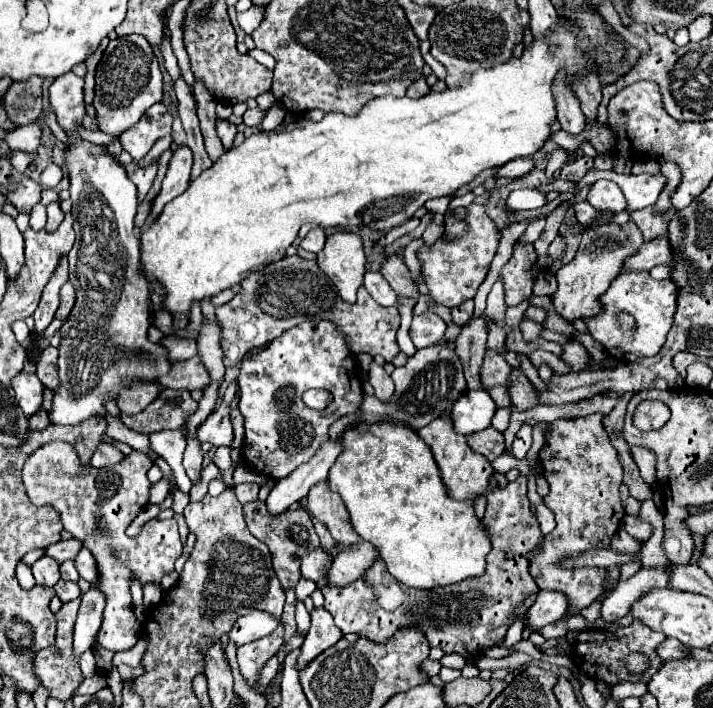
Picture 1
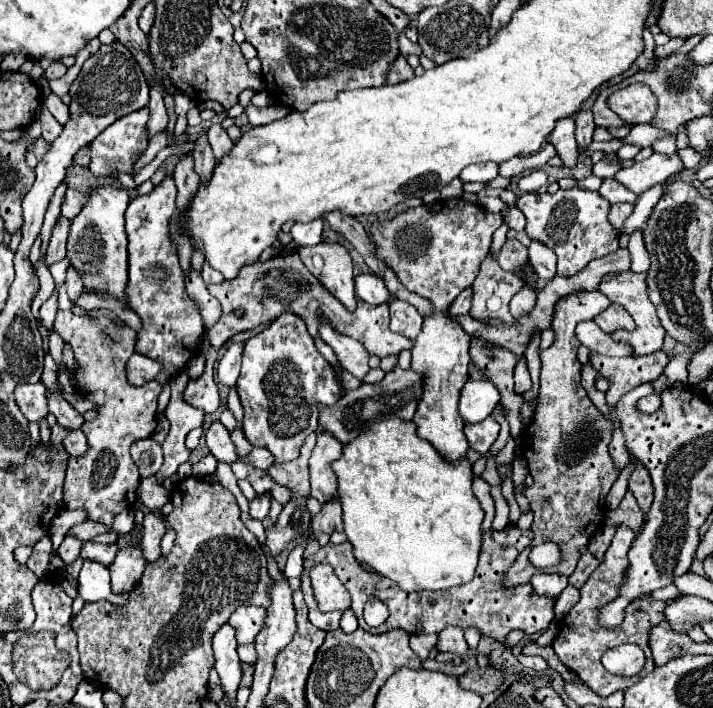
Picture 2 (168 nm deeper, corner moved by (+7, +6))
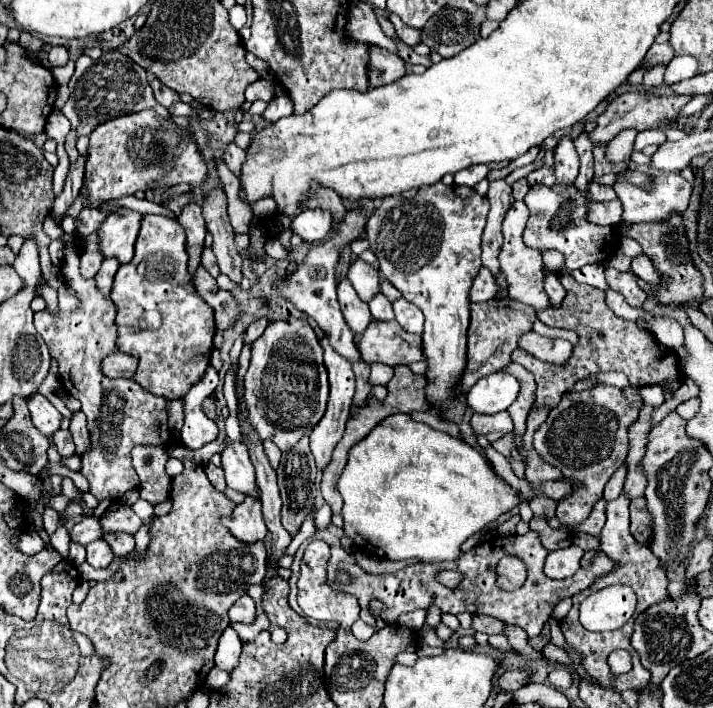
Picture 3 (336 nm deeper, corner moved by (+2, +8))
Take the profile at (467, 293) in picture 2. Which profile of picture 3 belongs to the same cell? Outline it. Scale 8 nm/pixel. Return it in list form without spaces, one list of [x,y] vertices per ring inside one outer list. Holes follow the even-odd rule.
[[[481,267],[479,275],[473,281],[471,287],[471,301],[479,303],[479,301],[487,301],[493,299],[497,295],[497,283],[495,277],[491,275],[491,271],[487,271],[487,267]]]

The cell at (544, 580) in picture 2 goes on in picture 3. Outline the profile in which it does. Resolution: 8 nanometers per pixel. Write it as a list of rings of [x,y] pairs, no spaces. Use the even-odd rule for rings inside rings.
[[[569,545],[559,551],[551,551],[545,559],[545,575],[551,579],[567,579],[575,575],[575,571],[581,567],[583,549],[577,545]]]

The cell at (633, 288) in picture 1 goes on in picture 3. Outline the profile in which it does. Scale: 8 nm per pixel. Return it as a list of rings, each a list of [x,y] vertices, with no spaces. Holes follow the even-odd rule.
[[[607,267],[605,269],[605,279],[607,279],[607,283],[613,291],[619,291],[627,299],[629,305],[643,307],[643,301],[645,301],[647,295],[637,285],[637,277],[633,273],[621,273],[613,267]]]

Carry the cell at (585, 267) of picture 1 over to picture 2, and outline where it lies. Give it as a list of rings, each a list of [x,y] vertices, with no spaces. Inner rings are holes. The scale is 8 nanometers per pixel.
[[[590,291],[590,293],[572,293],[570,297],[562,297],[562,301],[558,301],[558,305],[554,309],[554,319],[552,319],[550,329],[554,331],[556,337],[554,337],[554,343],[546,351],[540,353],[542,373],[540,373],[540,393],[536,399],[536,417],[532,419],[532,423],[528,425],[528,429],[524,433],[524,457],[528,461],[528,471],[534,479],[534,485],[530,489],[526,489],[524,495],[530,501],[530,509],[534,511],[534,523],[532,523],[534,539],[532,539],[530,547],[526,547],[520,553],[520,557],[514,561],[514,565],[506,571],[504,583],[508,587],[528,583],[532,575],[548,573],[548,571],[570,577],[576,569],[576,559],[578,559],[578,557],[574,557],[574,553],[578,553],[578,549],[582,545],[588,545],[592,535],[596,535],[604,527],[606,495],[618,477],[618,471],[614,469],[612,457],[608,453],[608,445],[612,439],[612,423],[592,405],[586,390],[580,384],[581,363],[577,358],[580,341],[578,341],[574,329],[580,321],[594,319],[608,305],[610,305],[610,301],[600,291]],[[544,541],[554,541],[558,545],[562,545],[562,551],[566,551],[566,561],[562,565],[538,569],[528,561],[530,549]]]

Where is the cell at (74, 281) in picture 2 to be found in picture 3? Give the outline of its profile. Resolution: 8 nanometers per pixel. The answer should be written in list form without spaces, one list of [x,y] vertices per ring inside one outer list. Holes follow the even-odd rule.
[[[85,251],[81,255],[81,275],[87,277],[87,279],[95,277],[99,267],[101,267],[101,263],[103,263],[103,255],[93,253],[93,251]]]

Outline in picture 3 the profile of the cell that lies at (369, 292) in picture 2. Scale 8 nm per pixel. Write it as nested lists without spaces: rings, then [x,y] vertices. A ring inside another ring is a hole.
[[[383,293],[375,295],[371,301],[369,301],[369,309],[371,309],[371,315],[373,319],[377,321],[391,321],[395,315],[393,315],[393,309],[391,309],[391,303],[387,301],[387,297]]]

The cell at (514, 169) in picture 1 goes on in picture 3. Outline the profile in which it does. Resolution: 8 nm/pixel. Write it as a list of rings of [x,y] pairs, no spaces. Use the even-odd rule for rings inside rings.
[[[479,165],[479,167],[467,167],[459,173],[455,173],[455,183],[457,185],[467,185],[467,187],[475,187],[481,179],[485,179],[489,173],[489,167],[487,165]]]

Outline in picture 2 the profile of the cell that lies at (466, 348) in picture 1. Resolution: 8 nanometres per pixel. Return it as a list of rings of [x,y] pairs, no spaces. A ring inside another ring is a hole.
[[[486,257],[486,261],[480,267],[480,273],[472,285],[474,295],[472,295],[472,309],[470,317],[472,319],[506,319],[506,323],[514,321],[510,313],[510,299],[524,287],[524,283],[500,265]]]

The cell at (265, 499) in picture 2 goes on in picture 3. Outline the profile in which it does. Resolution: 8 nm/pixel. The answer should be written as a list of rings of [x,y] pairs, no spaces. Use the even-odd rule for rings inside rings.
[[[245,499],[239,503],[229,517],[223,519],[223,525],[235,535],[239,541],[257,543],[267,535],[267,527],[261,521],[261,505],[257,499]]]

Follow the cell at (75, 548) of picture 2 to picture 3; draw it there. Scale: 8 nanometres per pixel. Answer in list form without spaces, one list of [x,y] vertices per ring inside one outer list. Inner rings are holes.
[[[85,517],[81,519],[75,527],[73,527],[73,533],[71,533],[71,539],[81,543],[81,545],[87,545],[95,539],[101,539],[105,533],[101,529],[101,523],[97,517]]]

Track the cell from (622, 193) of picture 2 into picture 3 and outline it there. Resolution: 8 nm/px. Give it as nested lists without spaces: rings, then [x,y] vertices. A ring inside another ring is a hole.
[[[659,173],[653,177],[653,187],[645,189],[633,183],[617,183],[615,193],[619,197],[619,201],[623,203],[623,221],[627,223],[663,223],[667,219],[675,215],[683,215],[687,205],[689,205],[689,197],[691,197],[691,183],[687,179],[683,179],[679,173]]]

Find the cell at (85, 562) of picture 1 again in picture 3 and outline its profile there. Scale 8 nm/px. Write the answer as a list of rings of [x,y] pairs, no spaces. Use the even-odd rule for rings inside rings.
[[[105,533],[103,537],[115,555],[129,555],[135,549],[135,537],[131,533]]]

